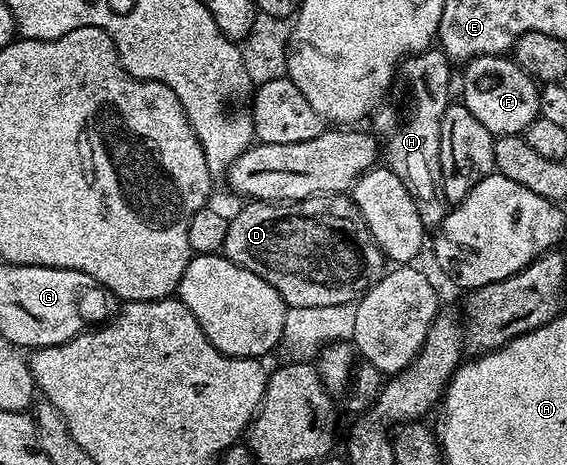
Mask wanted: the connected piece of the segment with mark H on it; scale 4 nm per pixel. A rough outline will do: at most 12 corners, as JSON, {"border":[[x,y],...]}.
{"border":[[440,49],[402,59],[371,115],[419,221],[451,206],[439,165],[451,102]]}

